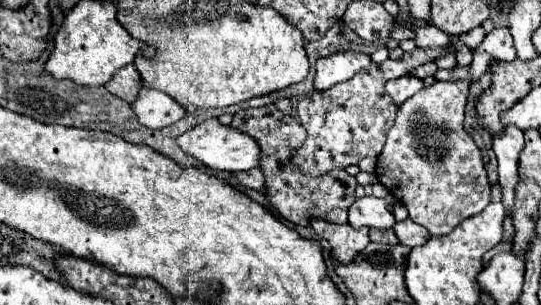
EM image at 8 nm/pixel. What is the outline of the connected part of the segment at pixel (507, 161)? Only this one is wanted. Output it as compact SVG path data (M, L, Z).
M508 126L500 138L492 140L492 148L498 158L502 204L508 214L514 206L514 190L518 186L518 160L524 148L524 134L520 130L514 130L514 126Z

